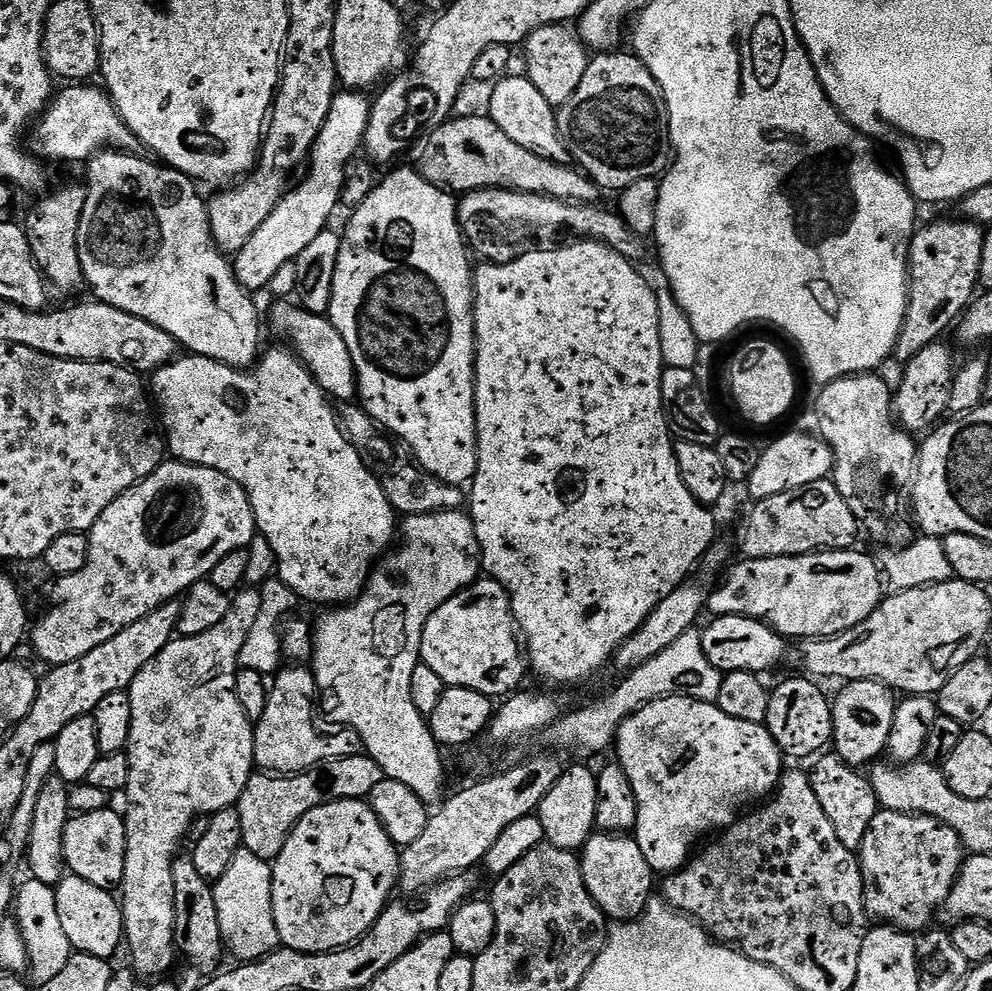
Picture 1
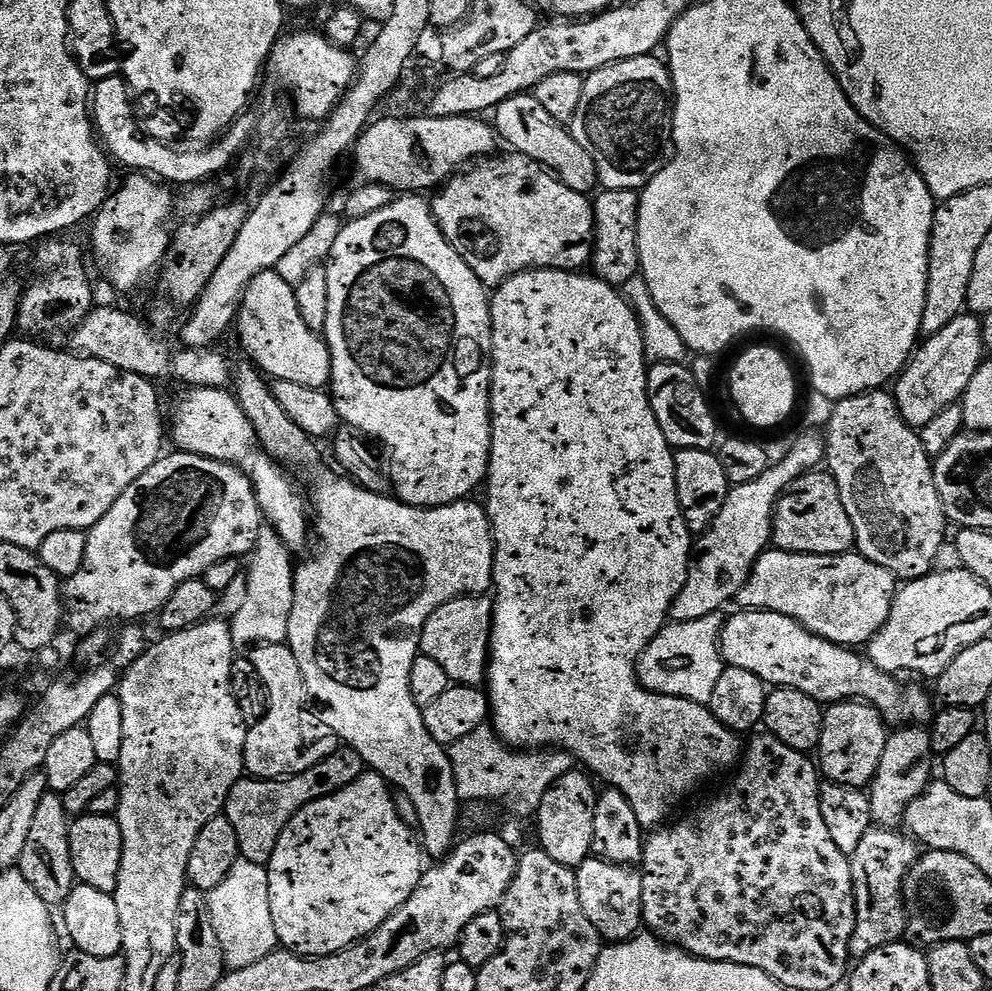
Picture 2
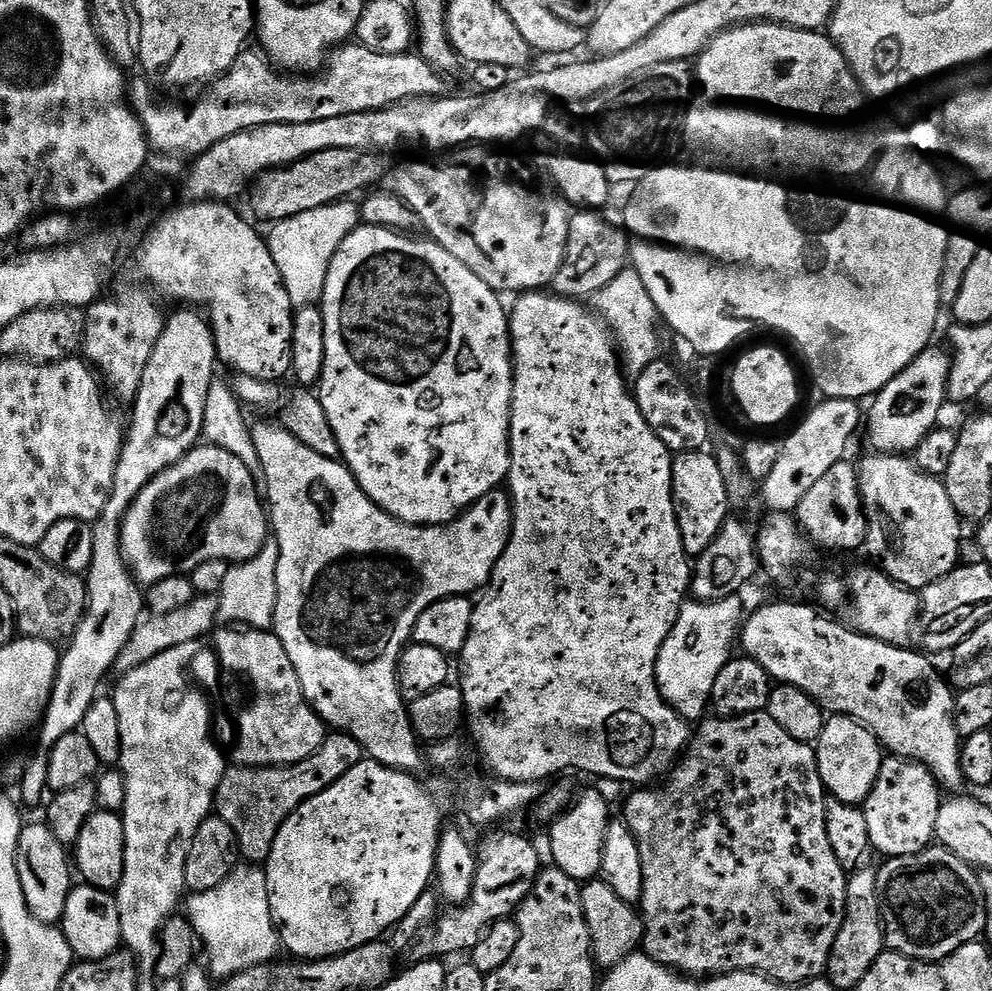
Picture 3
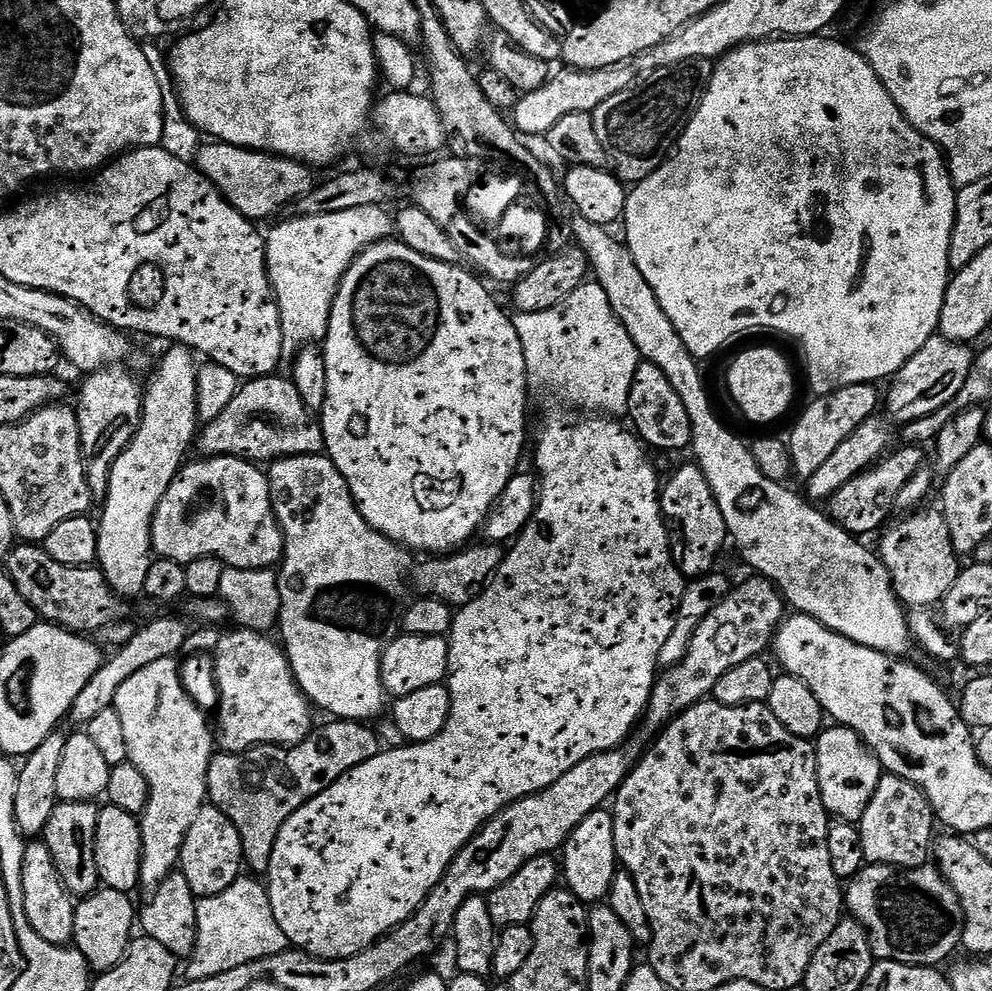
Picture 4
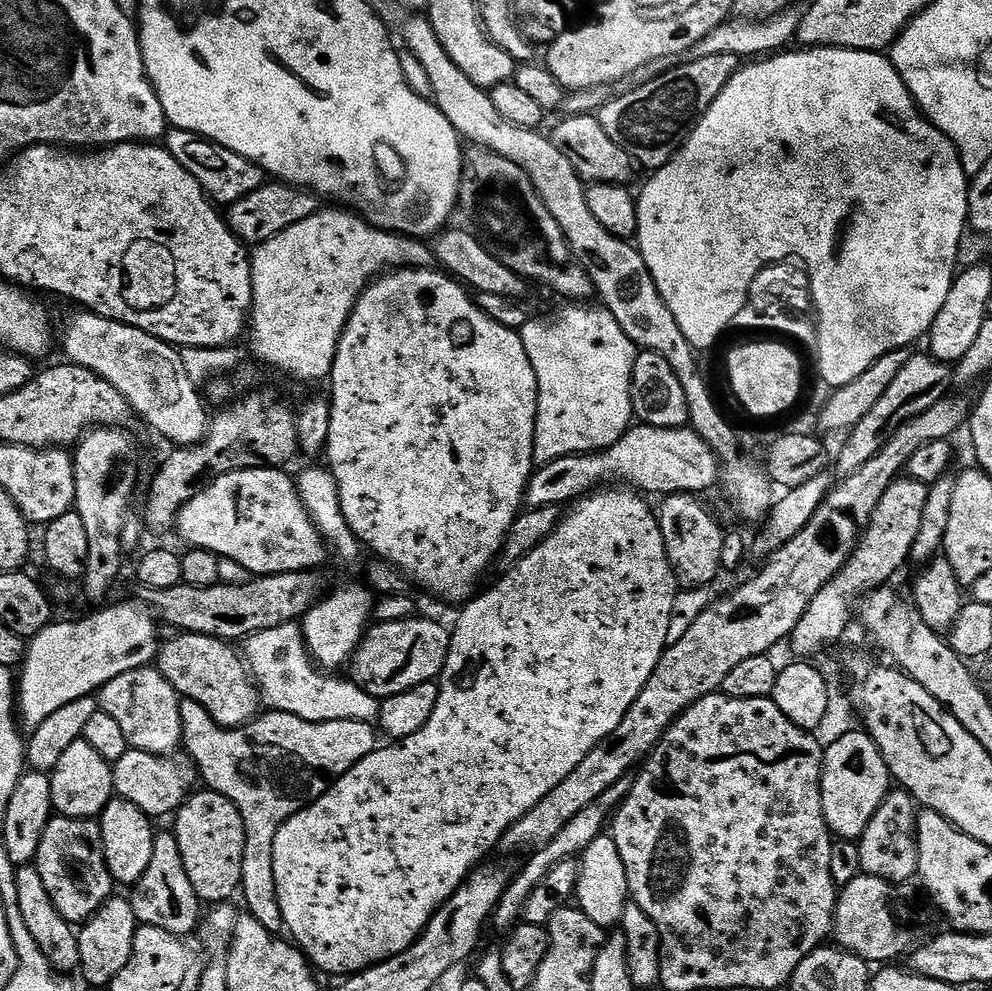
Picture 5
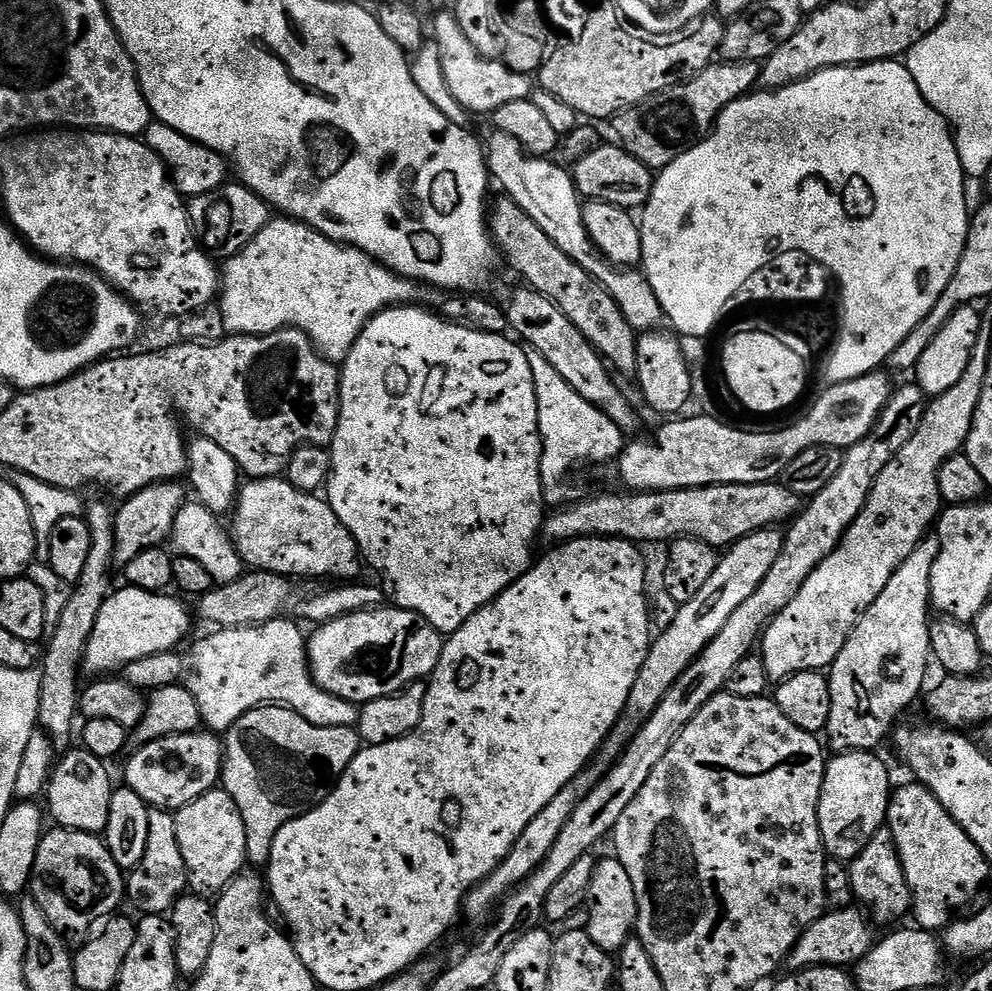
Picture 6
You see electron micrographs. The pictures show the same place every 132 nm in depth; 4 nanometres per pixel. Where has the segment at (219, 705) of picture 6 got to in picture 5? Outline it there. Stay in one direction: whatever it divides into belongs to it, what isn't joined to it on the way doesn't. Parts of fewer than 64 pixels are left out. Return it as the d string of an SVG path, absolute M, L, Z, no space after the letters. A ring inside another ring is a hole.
M299 623L283 624L274 626L274 630L262 630L258 634L247 637L242 644L242 655L247 663L248 671L251 672L253 680L263 703L269 709L294 714L306 722L366 722L375 725L380 719L380 701L375 696L366 694L358 685L352 683L351 679L335 680L335 675L321 670L312 656L308 653L308 647L304 642L304 629Z

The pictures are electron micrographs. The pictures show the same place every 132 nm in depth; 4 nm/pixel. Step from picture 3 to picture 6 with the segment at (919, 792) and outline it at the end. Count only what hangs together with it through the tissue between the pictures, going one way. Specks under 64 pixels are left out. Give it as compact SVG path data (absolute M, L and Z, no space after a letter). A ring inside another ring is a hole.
M887 827L878 829L874 834L874 838L870 838L870 842L862 850L862 854L858 854L855 860L851 861L848 873L852 883L853 897L857 901L861 900L859 903L867 909L871 919L877 925L879 925L878 923L893 923L892 925L895 925L900 922L895 922L895 920L900 920L904 915L906 917L909 915L912 906L912 891L906 882L906 874L902 870L902 862L896 853L894 838Z

